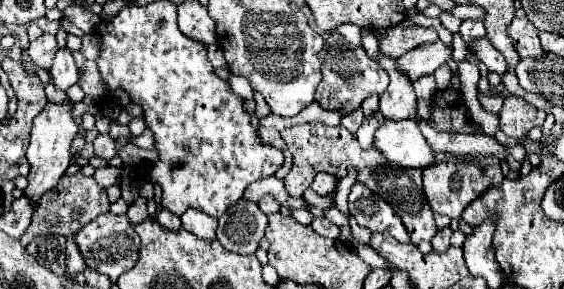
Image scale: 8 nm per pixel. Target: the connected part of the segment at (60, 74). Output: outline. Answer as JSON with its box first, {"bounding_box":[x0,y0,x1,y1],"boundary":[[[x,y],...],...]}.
{"bounding_box":[50,48,78,90],"boundary":[[[68,48],[58,50],[50,74],[52,74],[54,86],[58,90],[68,90],[72,84],[78,82],[78,66],[76,66],[76,62],[72,58],[72,52]]]}

